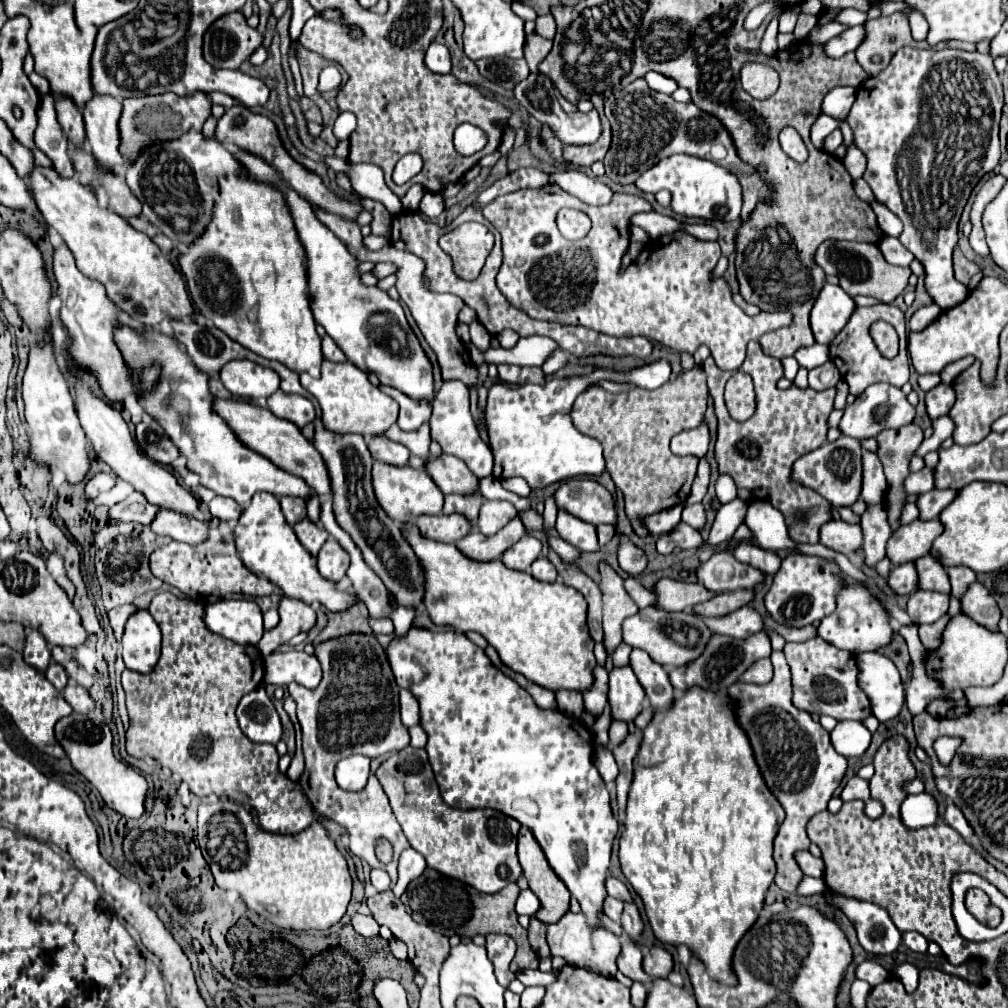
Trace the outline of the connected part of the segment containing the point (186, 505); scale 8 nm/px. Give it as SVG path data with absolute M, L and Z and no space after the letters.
M78 384L76 386L76 412L78 412L80 424L82 424L84 432L86 432L86 438L90 438L90 442L94 446L96 456L102 458L118 478L132 484L134 490L144 494L148 502L158 504L160 508L180 512L180 514L184 514L188 518L196 516L198 500L194 498L194 494L190 490L186 490L184 486L180 486L172 472L168 472L164 466L156 464L154 460L144 456L144 452L140 452L138 444L130 436L130 430L128 430L124 418L120 416L120 412L114 406L110 406L100 396L90 394L88 386Z

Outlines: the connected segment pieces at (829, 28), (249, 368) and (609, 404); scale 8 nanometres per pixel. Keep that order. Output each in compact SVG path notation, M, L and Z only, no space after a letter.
M822 24L822 26L814 26L814 30L808 34L808 42L810 44L826 44L830 38L838 36L842 30L846 30L848 26L842 26L842 24Z
M232 360L220 370L220 380L236 398L264 402L278 390L280 378L274 370L250 360Z
M692 368L684 374L680 374L676 380L670 380L668 384L656 388L656 390L628 390L620 394L610 394L600 386L592 386L584 390L574 406L572 406L572 424L586 436L596 438L604 446L604 458L606 458L606 470L610 472L616 488L622 490L626 500L626 514L632 524L636 524L638 518L654 512L662 512L666 508L672 508L684 504L690 494L696 470L696 456L674 456L670 452L670 438L690 426L698 426L702 422L704 410L706 410L706 376L702 368Z

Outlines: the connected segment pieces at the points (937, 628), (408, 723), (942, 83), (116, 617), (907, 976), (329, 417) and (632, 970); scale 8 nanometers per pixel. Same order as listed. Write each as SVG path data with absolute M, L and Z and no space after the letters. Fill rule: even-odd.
M948 616L932 622L932 624L920 624L920 640L924 644L924 648L928 650L934 650L938 644L940 644L940 634L944 630L944 626L948 624Z
M400 690L400 716L406 728L412 728L418 724L418 702L416 698L412 698L408 690Z
M900 48L890 66L882 70L878 76L868 78L868 82L858 86L858 96L852 104L846 121L854 130L854 142L864 152L868 166L864 172L864 180L872 188L874 196L884 202L904 224L902 236L898 238L920 264L924 266L924 288L940 310L954 308L964 302L968 296L968 288L954 278L952 272L952 250L958 242L958 220L964 210L964 204L978 184L978 180L994 170L1000 162L1000 140L998 140L998 122L1000 108L1004 106L1002 98L1002 82L994 70L992 56L980 52L964 52L964 50L916 50L916 48ZM978 96L988 96L988 106L978 104ZM964 112L980 112L978 120L972 120L968 126L964 124L968 114ZM910 168L916 176L916 194L906 202L900 196L900 176ZM934 168L934 200L930 198L928 186L932 180Z
M126 604L126 606L118 606L118 608L112 608L108 612L108 618L110 618L110 626L114 628L114 636L116 640L122 638L122 632L124 632L124 624L126 620L136 612L138 608L134 604Z
M902 964L896 968L896 976L898 980L904 984L904 988L908 992L914 992L918 986L918 968L912 964Z
M324 360L322 364L322 376L316 380L310 374L300 376L302 386L316 396L320 408L322 408L322 424L324 428L330 428L330 432L352 432L360 436L380 436L384 434L392 424L396 424L398 418L398 404L382 394L374 384L368 382L368 374L358 370L354 364L332 364Z
M622 936L622 950L620 950L620 956L616 960L618 964L618 970L622 974L626 974L628 978L632 980L638 980L642 982L644 986L650 986L650 976L644 974L642 970L642 952L640 952L640 944L636 944L632 938L628 936Z

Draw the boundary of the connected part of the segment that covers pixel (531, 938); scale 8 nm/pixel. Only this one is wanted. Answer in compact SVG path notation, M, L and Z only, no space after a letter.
M530 918L528 942L532 944L532 950L534 950L540 958L548 958L548 956L550 956L550 950L548 950L548 944L546 944L546 924L540 922L538 918Z

